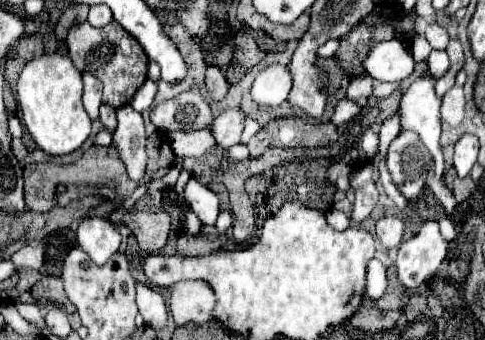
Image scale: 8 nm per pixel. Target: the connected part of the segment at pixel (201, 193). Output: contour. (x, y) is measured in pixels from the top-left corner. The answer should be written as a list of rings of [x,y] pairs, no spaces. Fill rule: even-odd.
[[[194,178],[188,180],[184,186],[184,200],[190,204],[194,214],[202,220],[202,224],[216,224],[218,218],[218,196],[208,188],[196,182]]]

